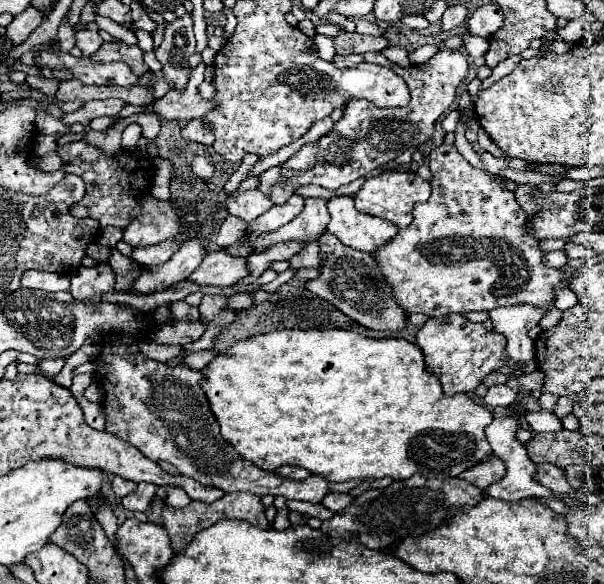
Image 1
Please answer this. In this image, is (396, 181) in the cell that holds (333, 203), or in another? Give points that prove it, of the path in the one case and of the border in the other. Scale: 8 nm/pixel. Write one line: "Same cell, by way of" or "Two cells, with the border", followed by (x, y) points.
Two cells, with the border (353, 197), (355, 207), (360, 212), (383, 218), (399, 226), (399, 228)

